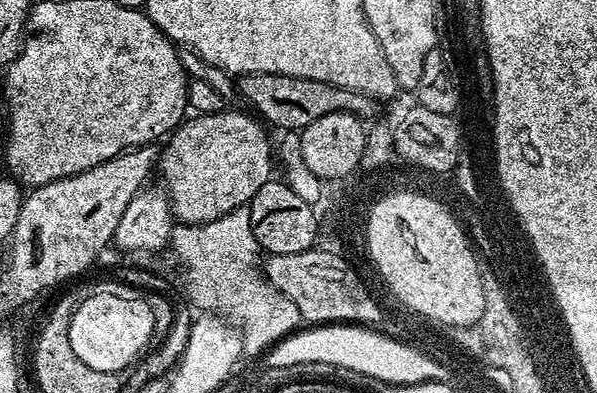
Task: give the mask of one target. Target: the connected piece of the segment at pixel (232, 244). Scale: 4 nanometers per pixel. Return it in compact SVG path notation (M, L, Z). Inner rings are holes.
M248 208L236 209L202 225L174 224L168 248L185 268L185 281L198 310L228 315L239 326L241 337L249 340L250 348L264 354L302 324L299 307L265 278L259 257L257 261L259 246L255 231L251 231Z

